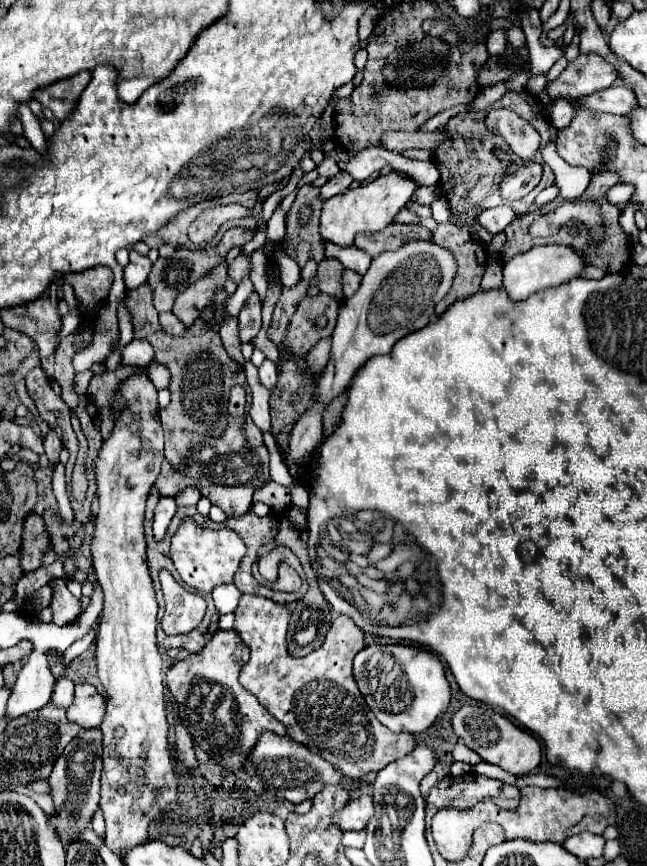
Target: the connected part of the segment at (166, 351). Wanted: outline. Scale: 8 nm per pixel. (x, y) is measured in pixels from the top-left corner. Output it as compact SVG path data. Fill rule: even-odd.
M148 284L130 290L126 296L126 304L130 314L134 316L134 336L148 340L154 346L156 360L172 372L172 382L168 386L172 392L172 400L164 410L160 410L160 420L166 440L166 460L176 470L184 470L188 452L192 452L206 438L218 438L224 434L232 376L234 376L234 386L236 384L244 386L246 384L244 368L234 362L234 374L232 374L232 360L222 346L220 334L210 330L202 318L198 318L198 322L194 322L194 326L190 326L182 336L166 334L158 324L158 312L150 308Z

